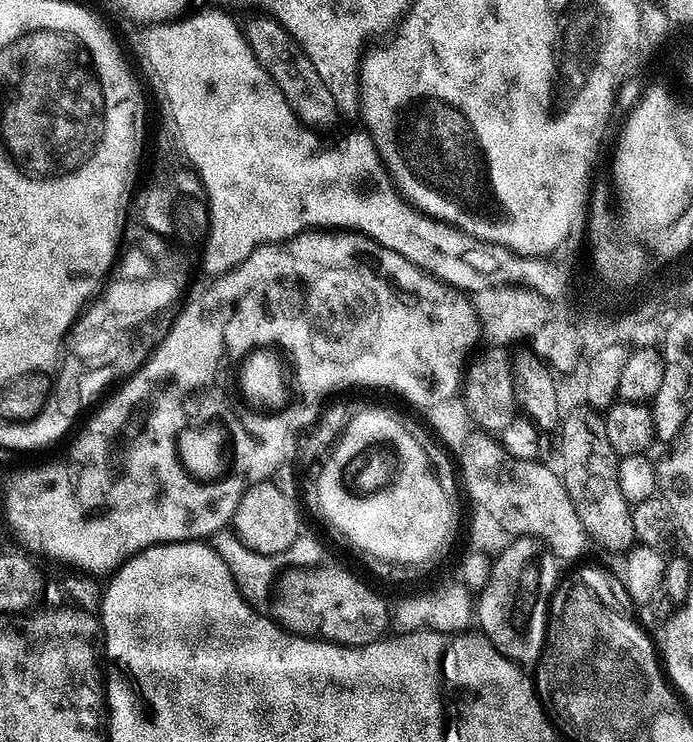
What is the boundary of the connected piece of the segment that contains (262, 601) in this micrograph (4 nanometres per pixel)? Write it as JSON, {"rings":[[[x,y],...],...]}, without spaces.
{"rings":[[[221,530],[210,538],[210,543],[214,551],[222,558],[227,566],[235,588],[241,594],[243,600],[251,605],[259,613],[265,613],[270,606],[270,597],[275,585],[276,575],[286,567],[317,567],[323,560],[324,552],[318,539],[310,536],[307,532],[302,532],[296,536],[294,542],[287,547],[284,552],[279,552],[274,556],[258,554],[250,550],[236,536],[233,531]]]}

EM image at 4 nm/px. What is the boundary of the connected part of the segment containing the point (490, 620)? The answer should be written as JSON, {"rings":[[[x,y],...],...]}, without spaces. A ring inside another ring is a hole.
{"rings":[[[521,536],[510,543],[513,544],[501,550],[500,557],[492,560],[492,571],[483,588],[479,589],[474,604],[474,616],[479,631],[506,658],[521,666],[532,666],[537,663],[544,648],[549,601],[561,579],[561,565],[554,553],[540,540]]]}

